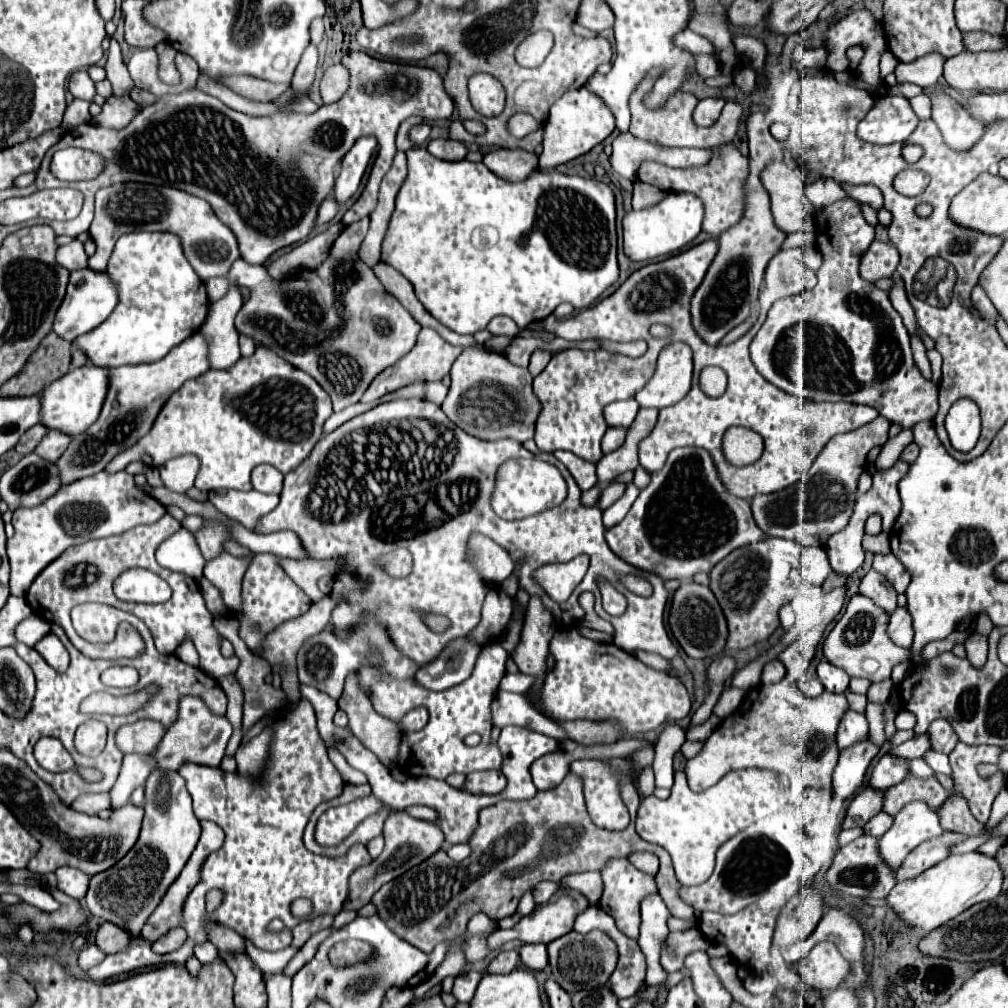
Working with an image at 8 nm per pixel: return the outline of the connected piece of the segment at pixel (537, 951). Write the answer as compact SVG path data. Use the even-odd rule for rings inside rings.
M522 945L520 947L520 961L530 971L540 971L548 965L546 945Z

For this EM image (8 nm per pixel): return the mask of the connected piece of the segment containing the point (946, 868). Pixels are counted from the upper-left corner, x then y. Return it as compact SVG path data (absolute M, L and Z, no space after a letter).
M968 853L958 857L948 857L942 863L926 869L916 879L898 883L886 897L888 907L896 913L900 921L908 927L918 929L922 933L930 933L932 929L944 925L954 919L974 903L990 901L1002 891L1002 871L994 857L986 857L980 853Z

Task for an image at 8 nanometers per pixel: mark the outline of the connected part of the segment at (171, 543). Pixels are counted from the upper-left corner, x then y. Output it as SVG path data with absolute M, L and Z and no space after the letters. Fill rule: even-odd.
M180 529L170 539L166 539L158 547L156 557L158 557L160 565L164 565L172 571L182 571L184 575L188 575L192 579L202 577L204 557L196 545L194 535L186 529Z

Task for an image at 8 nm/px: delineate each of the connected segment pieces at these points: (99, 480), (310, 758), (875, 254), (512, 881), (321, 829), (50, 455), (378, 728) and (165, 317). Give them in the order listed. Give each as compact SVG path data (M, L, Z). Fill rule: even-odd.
M100 471L92 477L78 479L70 485L60 487L50 499L32 509L16 509L12 525L16 529L14 537L8 539L10 573L10 593L24 597L34 577L52 563L64 549L86 541L86 519L152 519L158 521L166 513L164 505L136 487L134 477L126 471L108 475Z
M300 699L296 709L290 711L280 711L280 715L284 717L274 717L266 723L268 729L272 729L272 749L268 755L268 767L264 767L264 779L266 783L256 783L252 777L248 775L240 775L240 773L224 773L220 768L213 768L206 765L198 765L198 763L184 763L178 773L184 777L186 787L192 787L192 801L194 801L194 815L198 819L208 819L214 821L216 825L220 825L226 833L226 841L222 845L220 851L214 851L204 867L202 867L202 877L198 881L198 885L190 891L186 903L184 903L184 929L188 931L188 941L174 953L168 955L156 955L152 951L150 945L128 945L126 951L116 953L116 955L108 955L100 965L92 967L86 977L92 981L106 981L112 979L116 975L122 973L130 973L142 967L152 967L152 965L168 965L168 963L176 963L176 965L184 965L190 957L194 957L194 947L200 943L208 941L208 923L206 919L206 893L210 889L224 889L224 903L222 907L218 907L212 915L210 921L222 927L228 927L232 931L236 931L238 935L242 935L244 939L252 941L254 947L264 949L264 951L278 951L284 949L292 943L292 927L296 927L300 923L300 919L296 919L290 913L290 903L298 897L306 897L314 903L314 911L310 913L314 915L338 915L342 911L342 903L348 897L348 877L352 875L352 871L360 865L366 865L372 857L366 851L366 845L362 843L354 843L346 855L342 857L326 857L326 855L316 855L312 851L308 851L304 847L302 841L302 833L304 827L312 815L312 811L324 803L330 801L334 797L338 797L342 793L342 777L336 771L336 767L332 765L332 761L328 759L328 751L324 747L324 741L318 735L316 729L316 717L312 711L312 705L308 703L308 699ZM280 917L286 923L286 931L282 933L268 933L268 923L272 919Z
M874 241L868 251L860 257L860 277L864 281L878 281L882 277L890 277L898 265L898 251L890 243Z
M568 773L556 789L538 791L538 795L534 795L530 801L522 801L522 803L520 801L500 801L492 807L482 809L480 825L482 827L469 841L472 855L468 859L454 863L446 855L446 851L440 849L436 855L426 859L424 863L412 867L398 879L382 885L380 891L372 897L372 903L376 905L376 913L388 923L388 927L412 945L416 945L416 939L418 939L418 949L424 953L430 953L434 949L436 943L432 939L438 939L444 943L450 943L452 939L460 939L460 935L466 933L466 925L474 913L482 911L490 919L496 919L496 921L516 913L516 907L518 907L522 895L528 889L532 889L538 881L548 879L548 881L558 883L562 877L572 875L572 873L602 871L604 863L608 863L612 859L620 859L620 857L626 859L634 851L650 851L660 859L660 865L664 871L664 887L670 887L670 893L664 893L662 899L664 899L666 907L672 911L672 915L682 917L682 919L696 919L694 909L688 907L688 903L684 903L680 899L682 885L678 883L678 879L672 871L672 861L670 861L668 851L664 851L660 845L644 841L634 831L634 823L630 823L622 831L606 831L606 829L596 827L586 811L586 803L584 803L584 795L582 795L582 781L572 773Z
M374 795L364 797L360 801L352 801L346 807L330 808L318 819L315 840L328 841L328 845L334 845L336 841L342 841L346 835L352 833L352 829L366 819L368 815L380 811L382 803Z
M50 431L50 435L46 435L38 447L36 447L36 455L40 455L42 459L48 459L48 463L54 463L68 447L68 443L72 441L70 435L64 435L64 433L58 433L58 431Z
M354 671L352 675L348 675L346 683L344 683L344 695L338 699L338 705L346 711L348 719L350 719L350 731L372 751L378 755L378 759L382 763L392 765L396 761L398 755L398 745L400 745L400 731L396 727L396 723L392 723L390 719L382 719L382 715L376 715L368 695L364 695L364 689L360 687L358 681L358 671Z
M138 231L122 235L112 251L106 275L120 291L116 311L100 327L72 341L92 365L112 369L158 361L172 347L194 335L208 315L206 285L186 261L180 239L172 233Z

